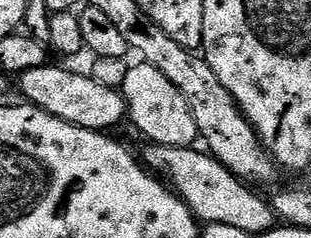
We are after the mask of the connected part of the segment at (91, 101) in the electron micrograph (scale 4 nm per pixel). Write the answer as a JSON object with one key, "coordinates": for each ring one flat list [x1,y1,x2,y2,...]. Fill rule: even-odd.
{"coordinates":[[48,65,23,72,18,76,17,83,20,93,27,98,24,100,30,106,39,107,50,115,61,117,61,121,69,121,90,131,110,132,110,127,128,118,127,102,123,100,122,90,101,85,101,81,91,78,87,73,78,75,75,71]]}

